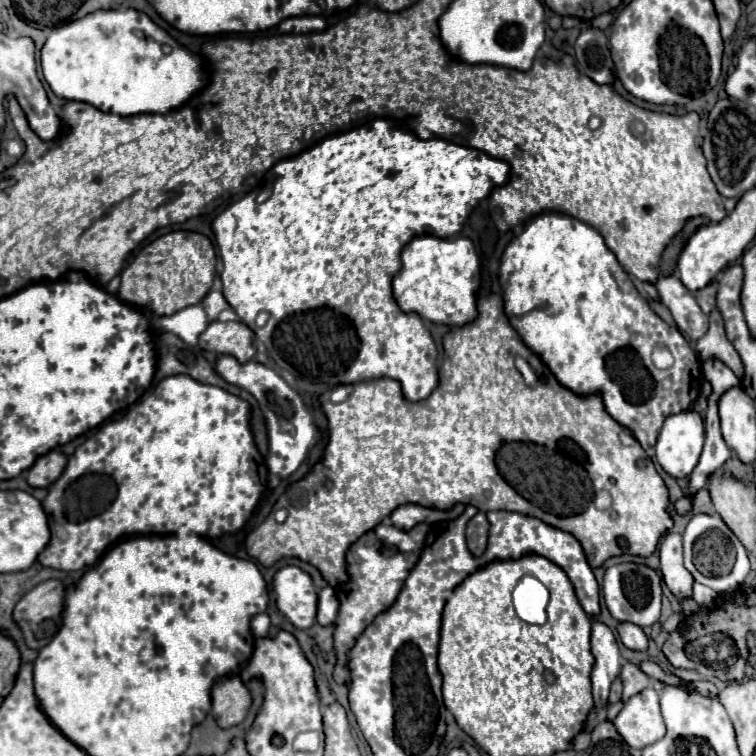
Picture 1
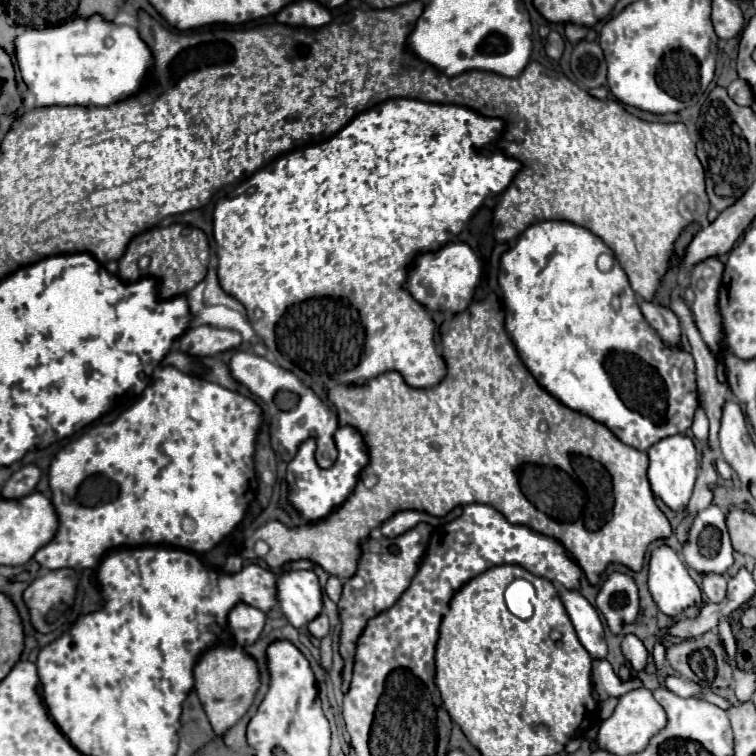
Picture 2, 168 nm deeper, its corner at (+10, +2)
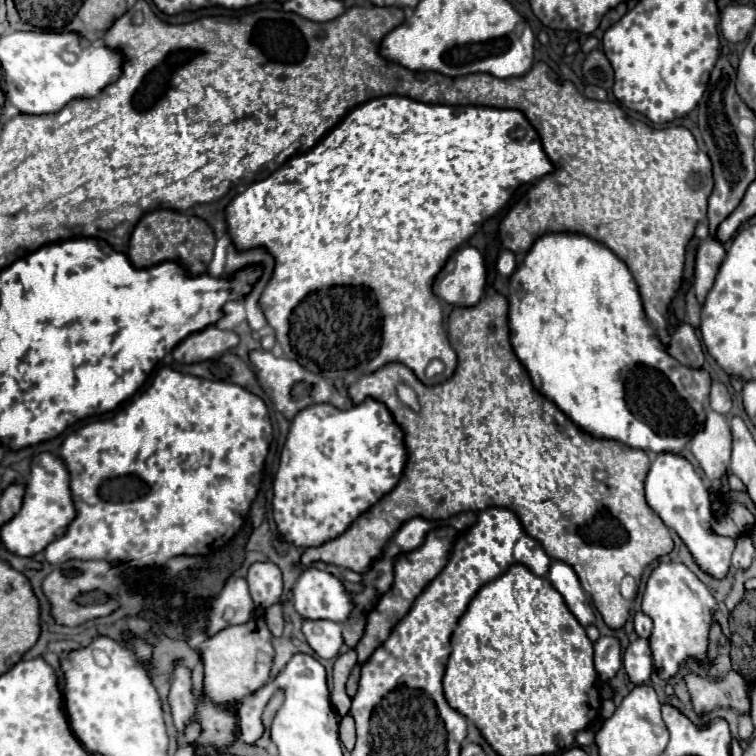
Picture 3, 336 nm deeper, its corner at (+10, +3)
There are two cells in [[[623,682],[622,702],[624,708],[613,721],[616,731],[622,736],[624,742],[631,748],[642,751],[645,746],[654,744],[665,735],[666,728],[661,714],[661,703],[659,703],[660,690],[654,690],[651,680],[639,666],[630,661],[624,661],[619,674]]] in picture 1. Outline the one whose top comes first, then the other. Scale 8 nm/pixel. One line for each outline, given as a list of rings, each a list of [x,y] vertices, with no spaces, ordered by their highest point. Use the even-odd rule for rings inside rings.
[[[624,661],[623,666],[621,666],[621,672],[619,674],[621,681],[623,682],[623,692],[622,692],[622,702],[627,702],[631,696],[639,694],[651,684],[651,680],[642,671],[639,666],[632,664],[630,661]]]
[[[649,684],[642,692],[631,696],[613,721],[624,742],[640,751],[661,740],[666,732],[659,703],[660,690],[652,687]]]

